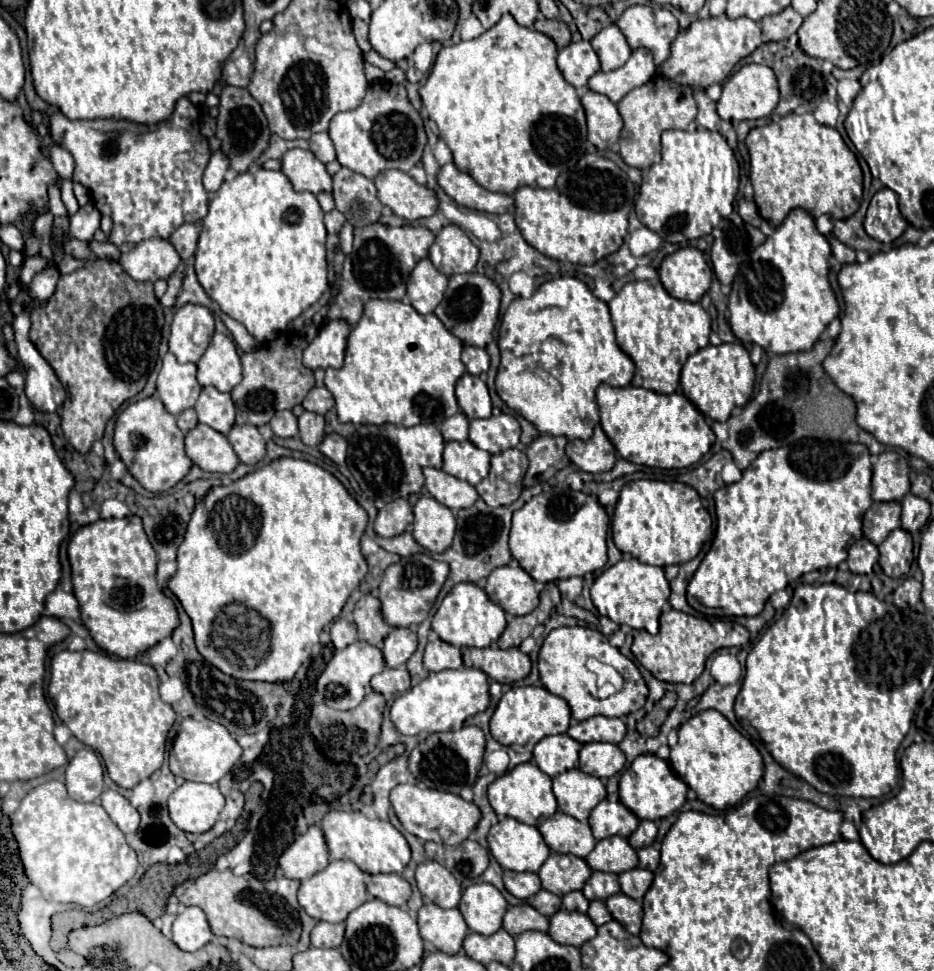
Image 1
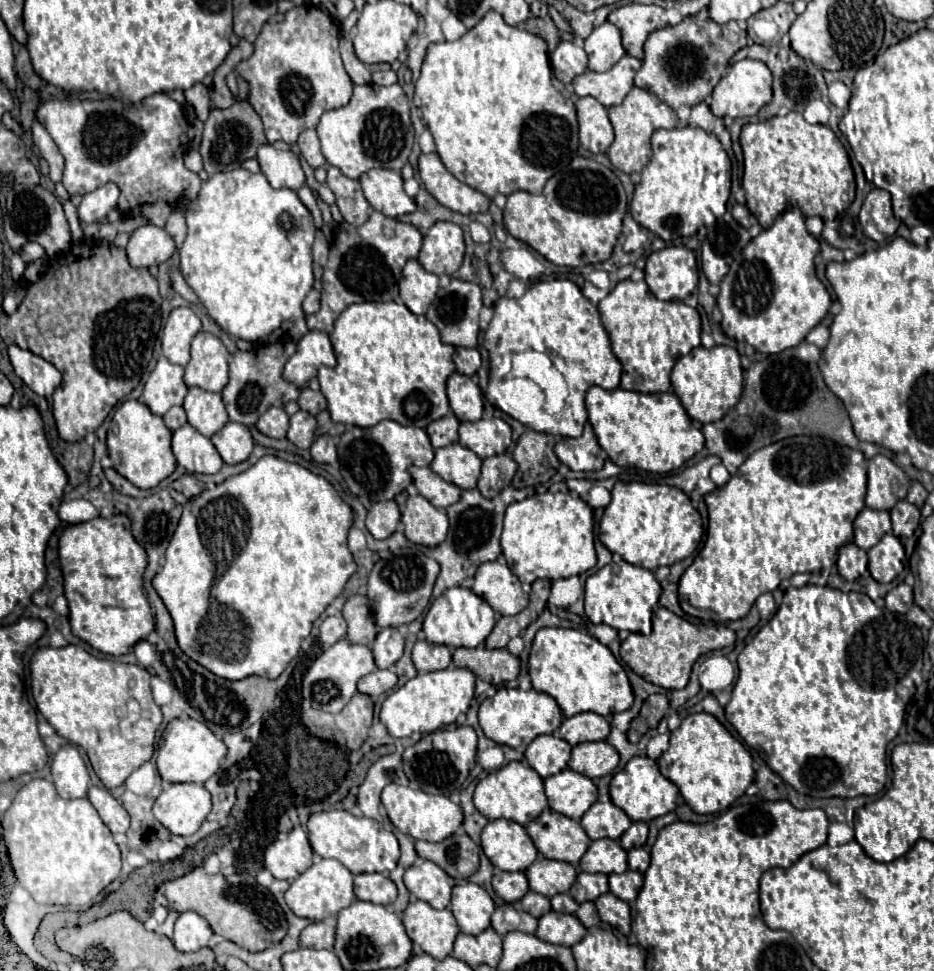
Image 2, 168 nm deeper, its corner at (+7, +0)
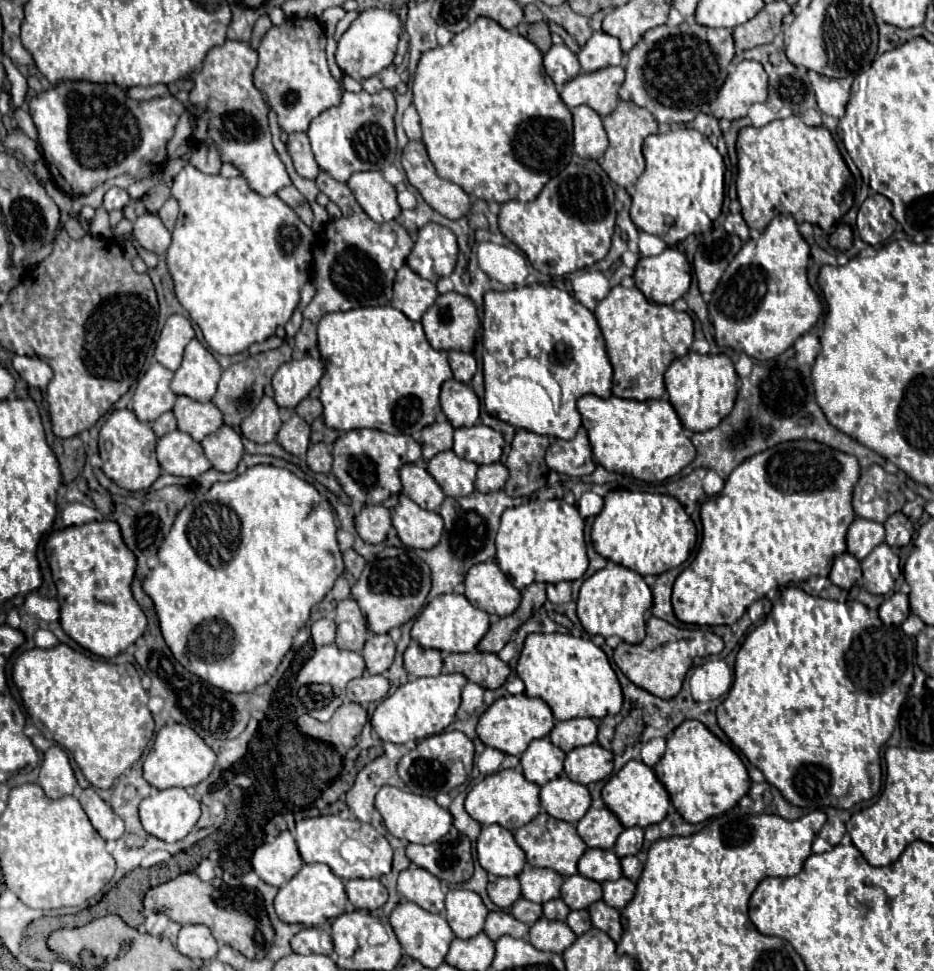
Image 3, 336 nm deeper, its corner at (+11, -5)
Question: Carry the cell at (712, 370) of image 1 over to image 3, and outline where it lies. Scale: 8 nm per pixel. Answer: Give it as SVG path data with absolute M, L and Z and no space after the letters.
M689 351L685 357L675 359L665 371L665 389L669 393L669 401L675 407L681 423L689 431L709 431L719 425L723 417L727 417L733 409L737 395L737 373L733 361L719 355L701 355Z

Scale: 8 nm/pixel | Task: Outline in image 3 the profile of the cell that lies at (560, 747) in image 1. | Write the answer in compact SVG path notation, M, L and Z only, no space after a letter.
M547 737L529 743L521 755L521 767L527 781L535 785L545 785L563 773L565 753L555 747Z

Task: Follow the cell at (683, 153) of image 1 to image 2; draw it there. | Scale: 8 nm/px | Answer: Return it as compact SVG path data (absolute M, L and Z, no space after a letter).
M691 126L675 130L655 130L651 136L651 146L653 158L641 170L641 182L635 186L633 200L629 206L635 222L671 244L675 238L693 236L703 226L703 210L711 210L715 216L723 216L726 213L731 188L731 160L713 134L705 132L703 128Z

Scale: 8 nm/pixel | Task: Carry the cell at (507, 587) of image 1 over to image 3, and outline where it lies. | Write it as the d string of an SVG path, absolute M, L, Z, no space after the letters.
M494 560L473 565L465 575L465 597L489 615L505 617L521 601L519 591L511 585Z

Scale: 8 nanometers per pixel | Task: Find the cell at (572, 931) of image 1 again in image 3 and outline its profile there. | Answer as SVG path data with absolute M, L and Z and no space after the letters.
M545 917L537 919L531 925L529 931L529 943L539 949L539 951L551 951L551 953L563 953L573 941L575 933L569 929L567 923L563 921L549 921Z

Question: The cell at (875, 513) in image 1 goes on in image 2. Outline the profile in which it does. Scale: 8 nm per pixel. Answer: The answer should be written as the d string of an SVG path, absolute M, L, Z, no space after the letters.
M863 508L855 518L855 544L863 550L873 548L883 534L891 532L891 520L887 510Z

